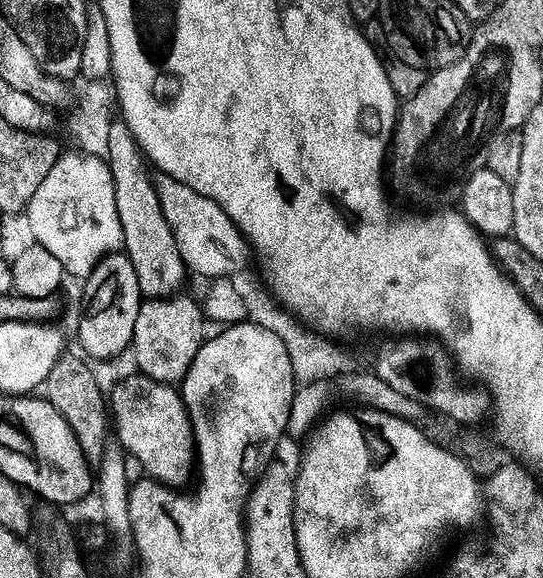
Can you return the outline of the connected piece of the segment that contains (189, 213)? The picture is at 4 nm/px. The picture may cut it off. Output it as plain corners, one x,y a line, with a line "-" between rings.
164,172
154,177
154,186
164,219
172,229
180,259
192,275
195,273
206,280
216,280
227,278
248,267
247,262
249,258
251,260
249,243
213,198
195,192
193,188
188,188
182,181

